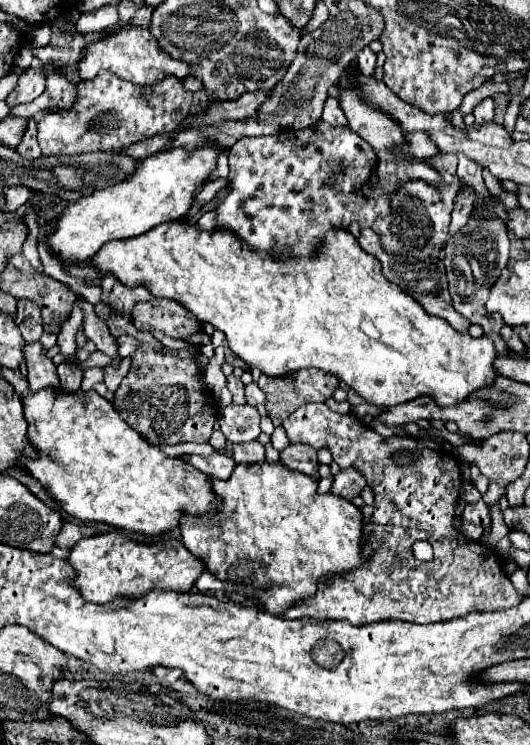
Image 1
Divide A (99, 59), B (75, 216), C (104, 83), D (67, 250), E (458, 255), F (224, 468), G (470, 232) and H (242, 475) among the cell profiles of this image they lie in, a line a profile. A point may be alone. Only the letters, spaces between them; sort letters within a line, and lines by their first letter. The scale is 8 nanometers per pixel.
A
B D
C
E G
F
H

